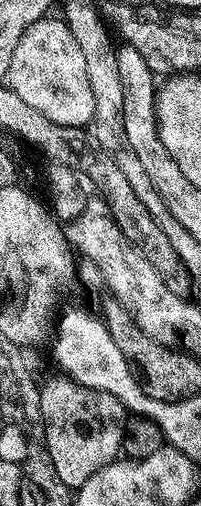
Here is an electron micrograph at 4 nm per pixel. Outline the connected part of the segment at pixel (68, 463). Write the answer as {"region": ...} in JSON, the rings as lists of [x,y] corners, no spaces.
{"region":[[[68,376],[60,377],[45,378],[40,387],[43,441],[59,480],[80,488],[95,472],[118,461],[117,453],[127,442],[127,411],[115,396],[81,386]]]}

